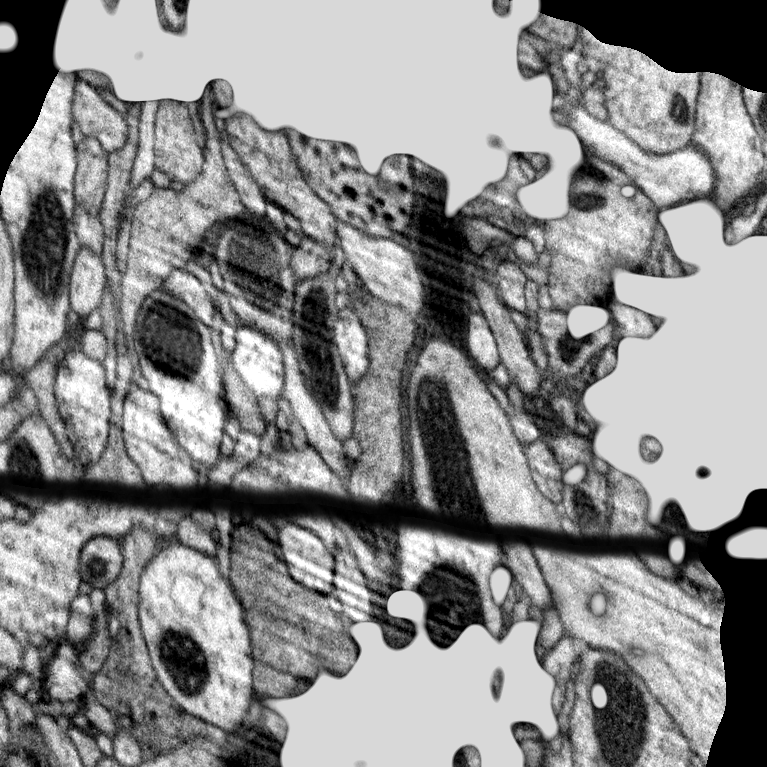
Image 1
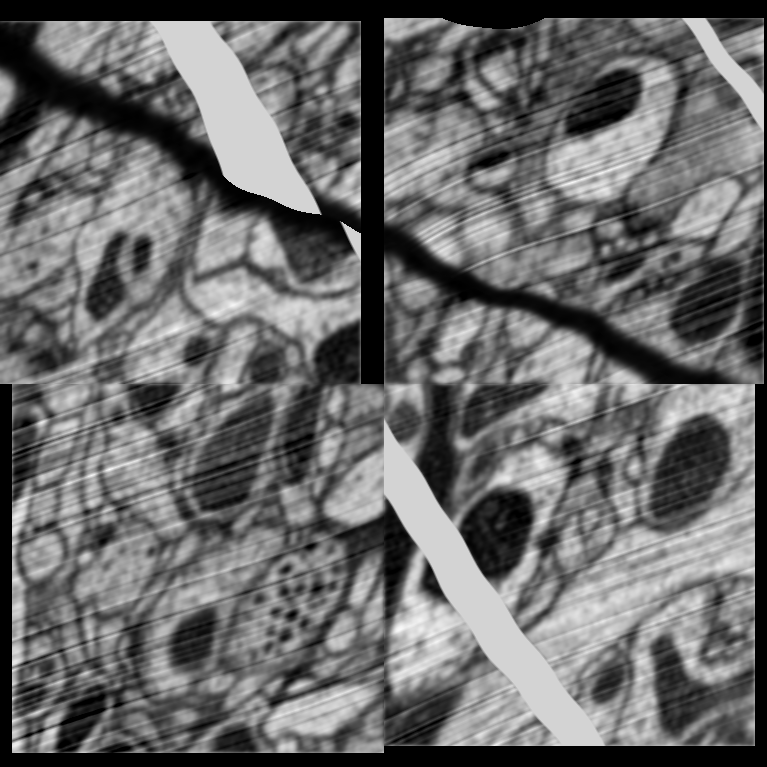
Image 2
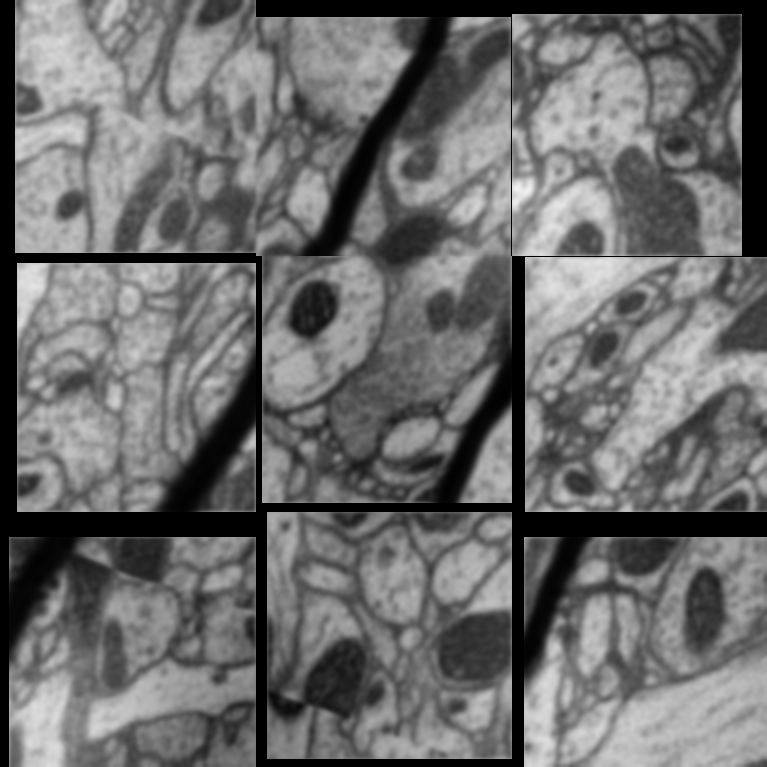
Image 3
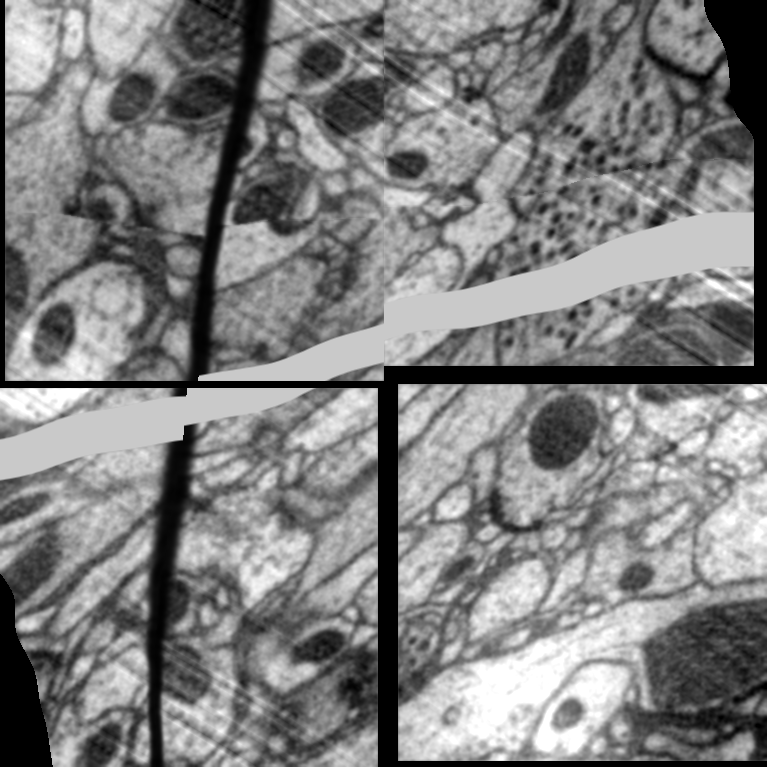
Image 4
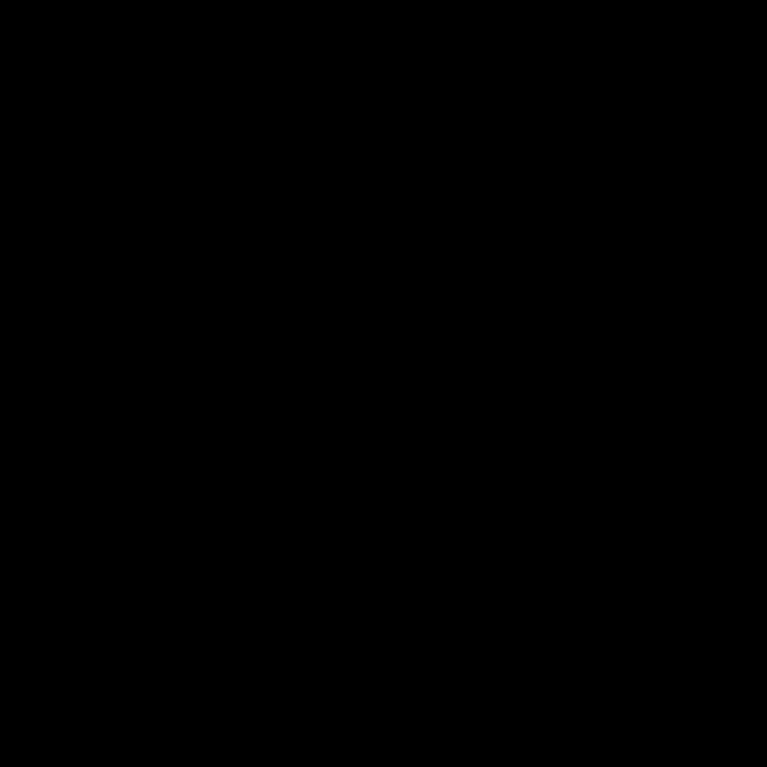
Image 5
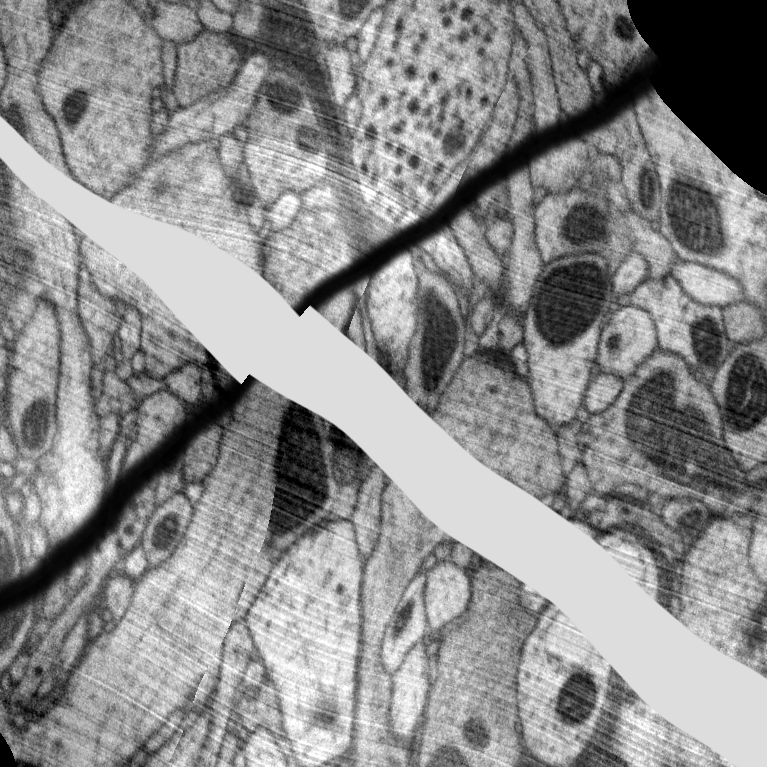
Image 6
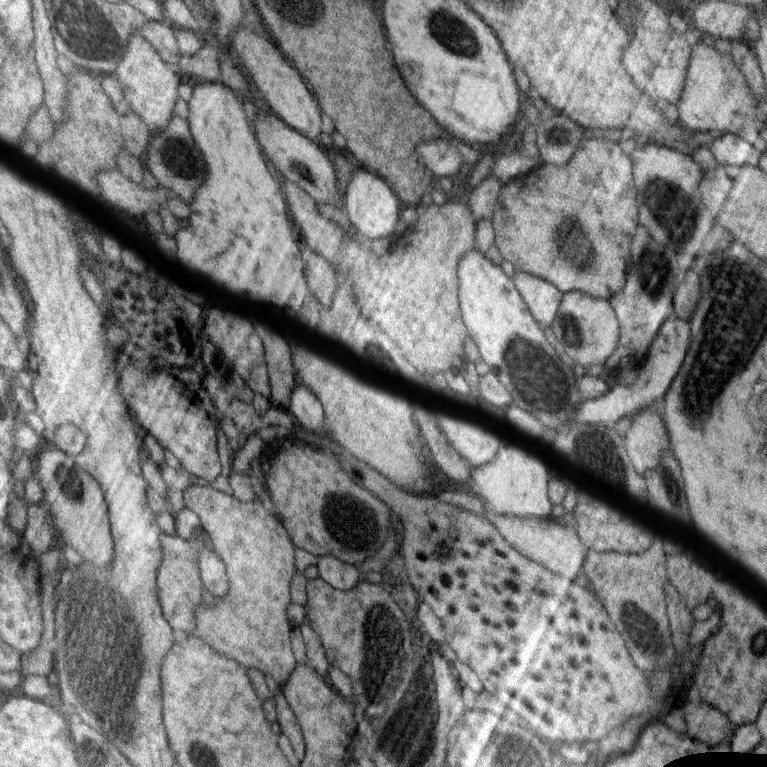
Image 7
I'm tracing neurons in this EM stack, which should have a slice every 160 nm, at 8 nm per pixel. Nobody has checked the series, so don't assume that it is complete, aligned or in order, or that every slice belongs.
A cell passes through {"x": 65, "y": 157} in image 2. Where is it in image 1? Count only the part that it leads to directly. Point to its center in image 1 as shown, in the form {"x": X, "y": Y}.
{"x": 512, "y": 282}

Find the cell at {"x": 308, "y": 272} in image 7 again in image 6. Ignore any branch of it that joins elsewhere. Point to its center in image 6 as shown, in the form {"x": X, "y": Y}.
{"x": 367, "y": 517}

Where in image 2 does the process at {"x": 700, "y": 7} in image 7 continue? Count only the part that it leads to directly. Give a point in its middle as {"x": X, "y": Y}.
{"x": 431, "y": 74}

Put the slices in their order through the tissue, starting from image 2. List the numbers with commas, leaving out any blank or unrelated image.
2, 1, 3, 6, 7, 4

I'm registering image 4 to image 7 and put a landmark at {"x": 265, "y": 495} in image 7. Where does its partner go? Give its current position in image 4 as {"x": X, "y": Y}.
{"x": 552, "y": 516}

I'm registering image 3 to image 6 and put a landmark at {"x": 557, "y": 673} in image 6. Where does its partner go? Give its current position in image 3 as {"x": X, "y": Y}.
{"x": 338, "y": 333}

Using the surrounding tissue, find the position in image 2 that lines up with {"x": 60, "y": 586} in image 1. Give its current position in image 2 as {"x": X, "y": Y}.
{"x": 473, "y": 138}

